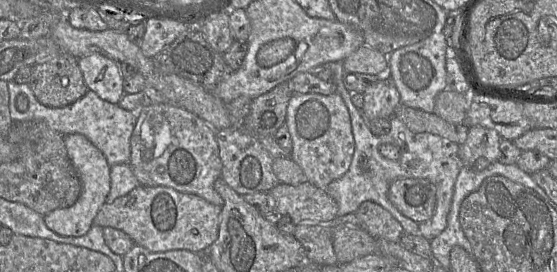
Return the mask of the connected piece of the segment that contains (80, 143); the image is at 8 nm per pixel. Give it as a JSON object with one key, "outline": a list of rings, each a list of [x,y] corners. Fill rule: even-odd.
{"outline":[[[82,134],[64,135],[64,144],[81,181],[81,194],[72,206],[55,209],[46,214],[44,222],[50,230],[58,235],[80,237],[90,230],[99,209],[106,203],[110,191],[110,166],[103,153]]]}

